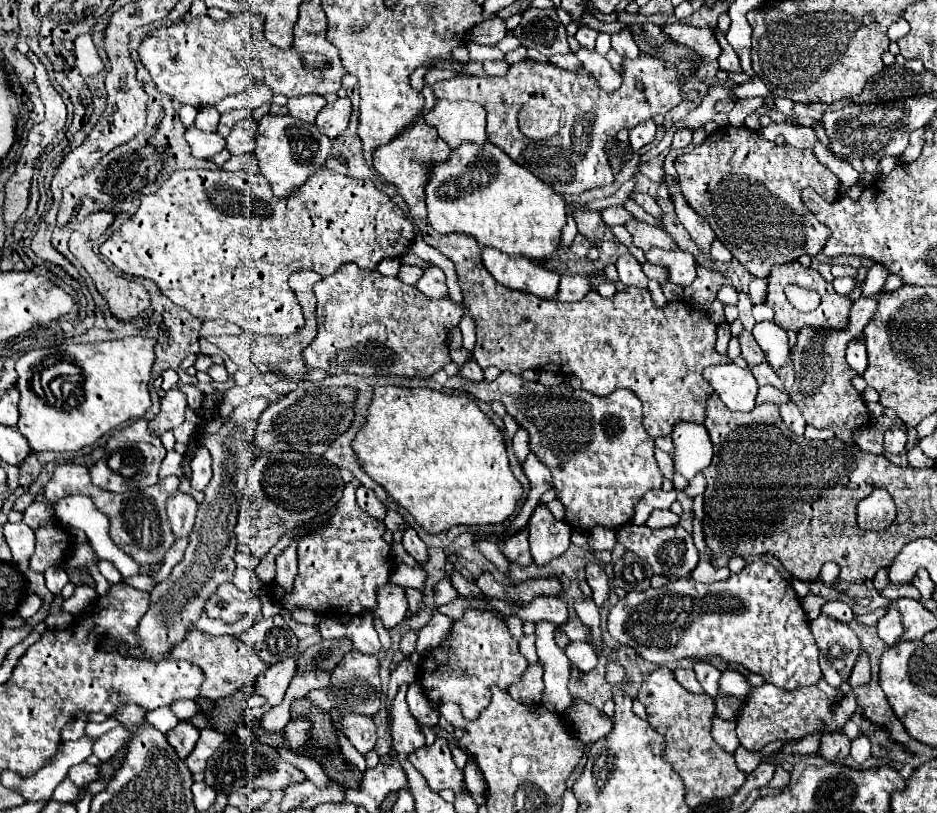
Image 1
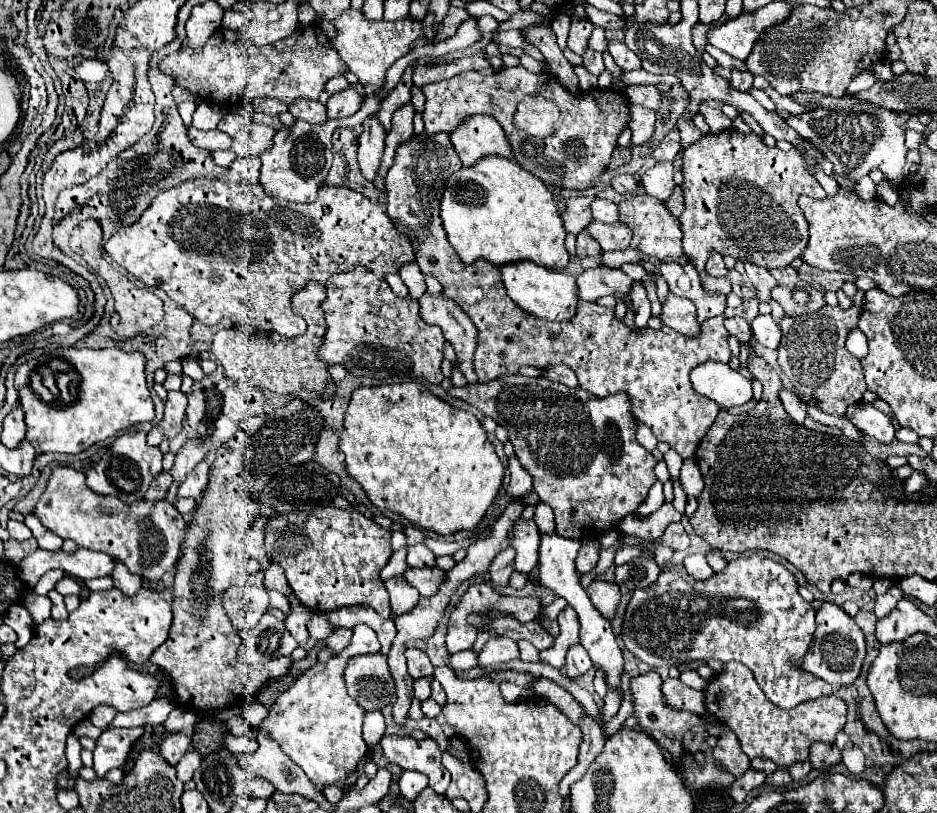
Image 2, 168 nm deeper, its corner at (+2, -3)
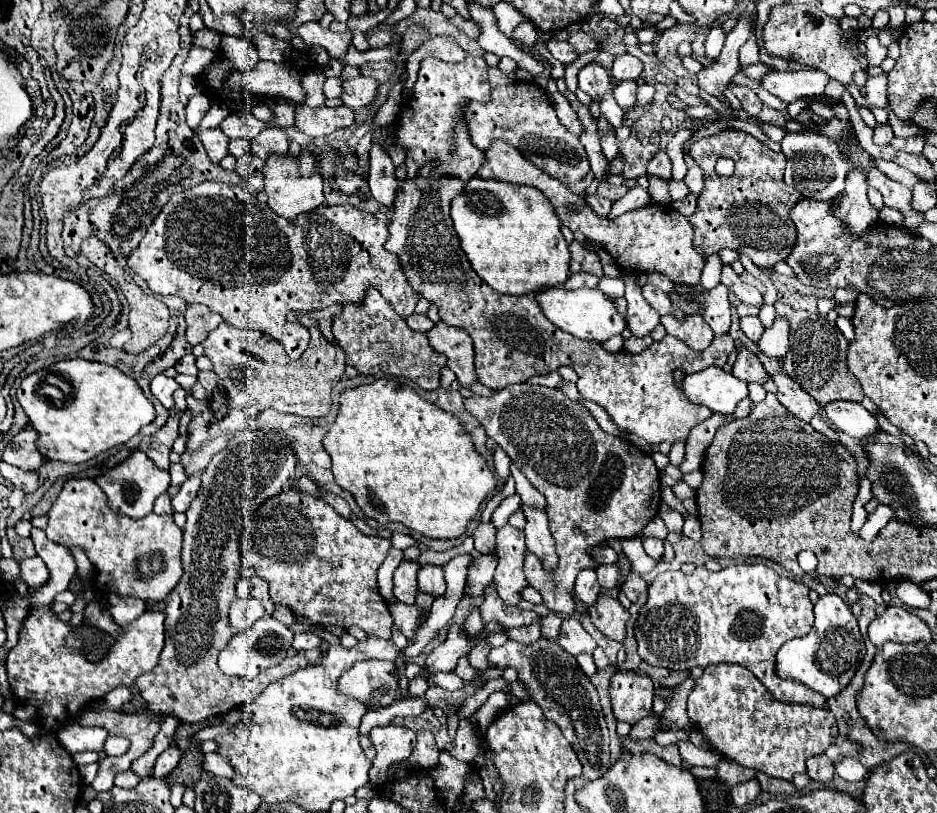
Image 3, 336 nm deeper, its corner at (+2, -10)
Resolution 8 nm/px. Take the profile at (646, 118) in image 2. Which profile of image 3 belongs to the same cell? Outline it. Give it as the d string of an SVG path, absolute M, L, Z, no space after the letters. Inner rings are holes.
M643 83L643 85L637 89L637 105L651 103L651 101L653 101L653 93L655 93L655 87L653 87L651 83Z

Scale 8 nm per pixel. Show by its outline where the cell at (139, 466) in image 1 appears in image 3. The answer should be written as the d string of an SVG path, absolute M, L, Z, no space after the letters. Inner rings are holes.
M133 451L129 459L125 459L121 465L111 469L109 473L97 477L95 483L109 497L109 505L111 505L113 511L129 515L133 519L141 519L141 517L145 517L147 513L153 511L155 499L167 491L167 487L169 487L169 473L157 469L153 465L153 461L149 461L149 457L145 457L145 453Z

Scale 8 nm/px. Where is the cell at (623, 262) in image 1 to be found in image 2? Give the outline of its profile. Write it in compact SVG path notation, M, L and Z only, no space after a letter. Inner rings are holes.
M633 282L633 290L631 290L631 302L633 302L633 308L635 308L635 324L639 328L647 326L647 320L651 316L651 304L649 304L649 298L647 298L647 292L643 288L641 282Z

